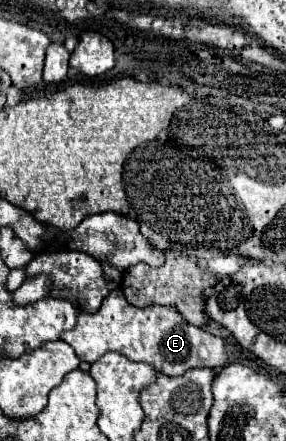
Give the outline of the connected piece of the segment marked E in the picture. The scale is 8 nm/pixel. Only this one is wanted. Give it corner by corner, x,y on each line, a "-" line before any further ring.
110,291
96,313
78,313
76,327
62,331
60,339
76,351
80,361
94,363
108,351
116,351
126,355
130,361
150,363
156,371
168,377
178,377
192,367
220,369
228,363
222,337
186,323
186,319
182,319
182,315
172,307
134,307
126,301
122,291

